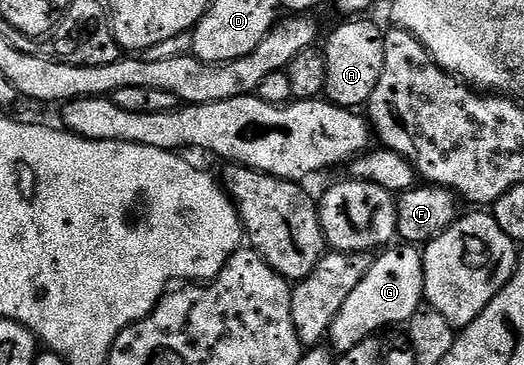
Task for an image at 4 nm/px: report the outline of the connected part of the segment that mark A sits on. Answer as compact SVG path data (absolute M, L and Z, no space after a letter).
M349 19L341 25L329 37L329 42L323 45L325 62L327 63L327 83L325 84L324 96L332 101L334 105L360 110L368 106L371 99L371 91L375 91L375 83L379 83L379 75L383 75L383 47L385 46L385 34L382 26L377 26L369 19Z

